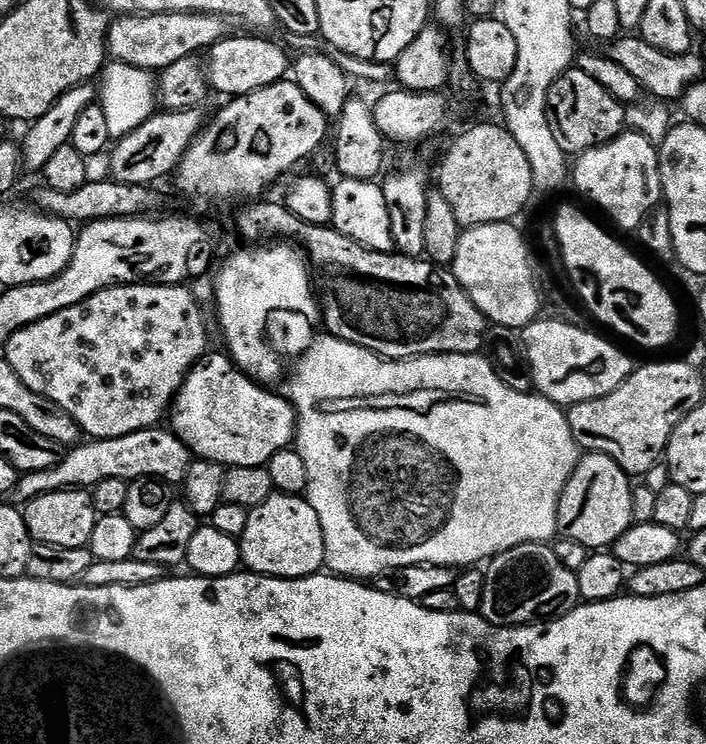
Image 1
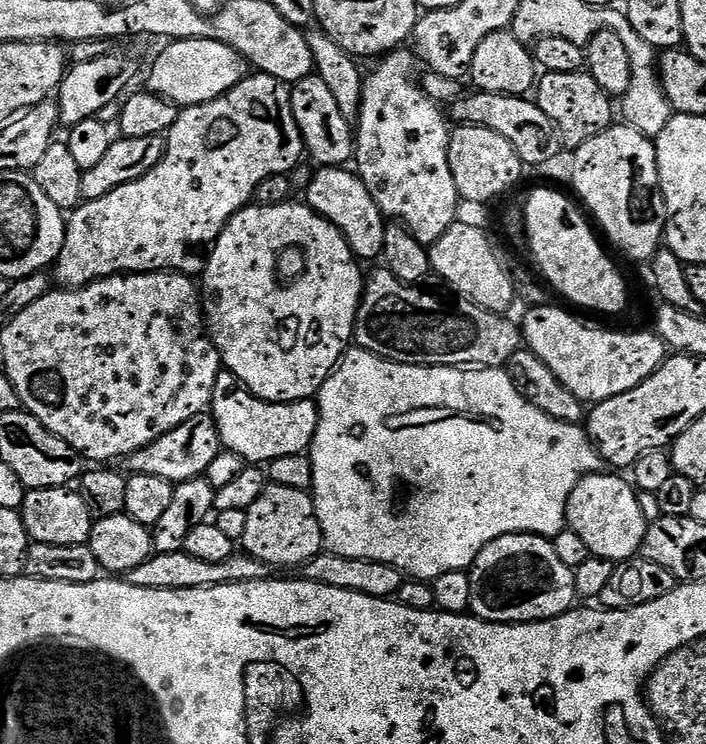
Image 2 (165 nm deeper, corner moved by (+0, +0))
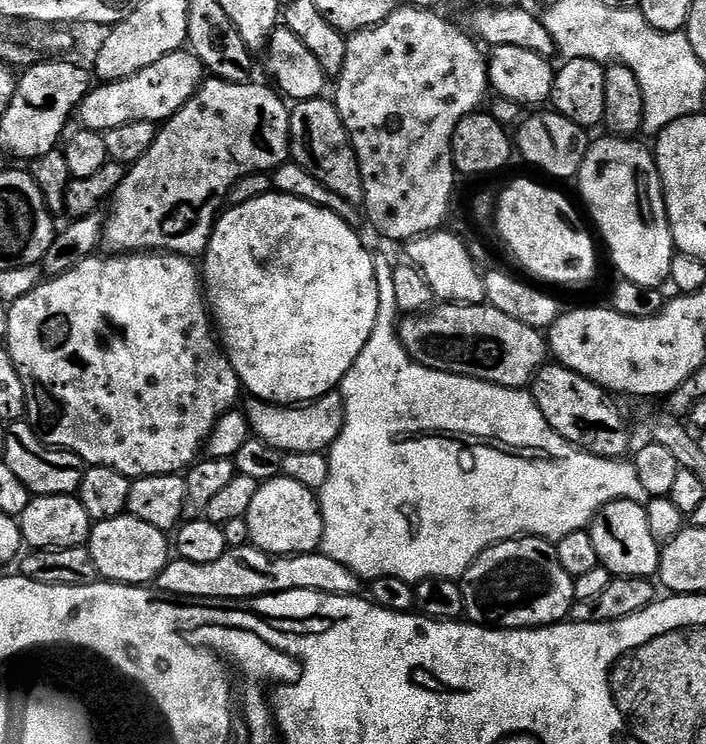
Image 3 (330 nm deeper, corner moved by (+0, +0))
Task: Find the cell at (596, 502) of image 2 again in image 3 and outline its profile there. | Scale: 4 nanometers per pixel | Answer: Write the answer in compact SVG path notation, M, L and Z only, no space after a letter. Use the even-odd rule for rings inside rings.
M629 500L610 502L592 519L590 531L598 550L600 567L610 570L613 577L652 578L659 573L661 545L657 544L654 534L650 534L650 522L646 519L643 504Z

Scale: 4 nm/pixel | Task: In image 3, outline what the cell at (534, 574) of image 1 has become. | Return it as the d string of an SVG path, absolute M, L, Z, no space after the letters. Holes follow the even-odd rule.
M521 536L514 540L503 540L485 550L462 577L464 590L464 611L473 624L494 628L546 628L569 619L574 594L575 579L558 562L556 545L553 541L542 540L539 536Z

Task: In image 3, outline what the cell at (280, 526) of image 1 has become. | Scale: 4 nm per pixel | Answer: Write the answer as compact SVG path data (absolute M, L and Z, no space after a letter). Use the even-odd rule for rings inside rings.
M283 474L261 483L246 519L251 547L261 548L272 556L300 556L304 552L315 552L324 537L324 519L317 493Z

